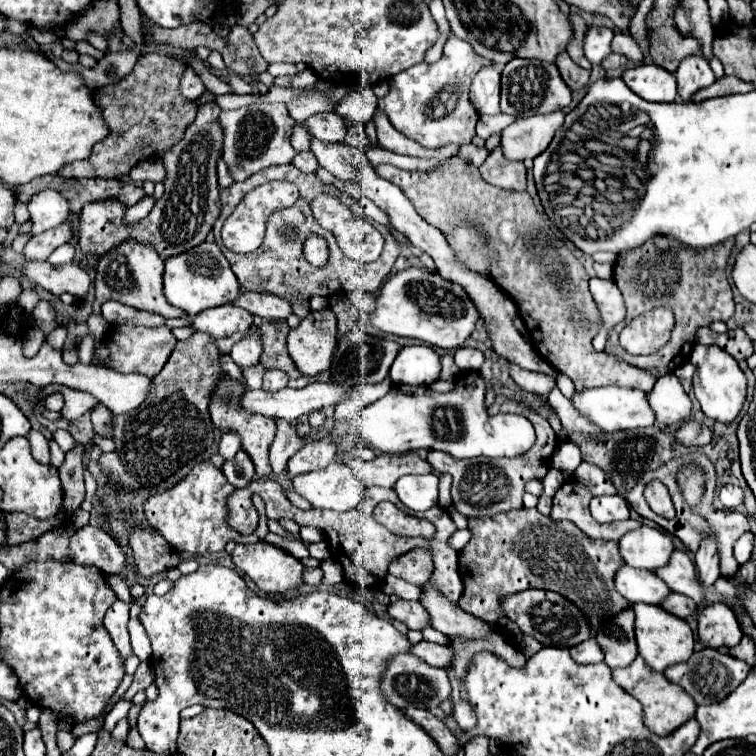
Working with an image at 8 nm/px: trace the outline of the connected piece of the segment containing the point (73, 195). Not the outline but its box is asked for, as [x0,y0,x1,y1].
[16,176,146,214]

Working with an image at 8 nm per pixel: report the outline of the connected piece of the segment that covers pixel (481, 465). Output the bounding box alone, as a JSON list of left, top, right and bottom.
[426,396,556,518]

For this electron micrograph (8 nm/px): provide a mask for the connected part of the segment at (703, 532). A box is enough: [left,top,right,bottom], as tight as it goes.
[624,452,750,578]

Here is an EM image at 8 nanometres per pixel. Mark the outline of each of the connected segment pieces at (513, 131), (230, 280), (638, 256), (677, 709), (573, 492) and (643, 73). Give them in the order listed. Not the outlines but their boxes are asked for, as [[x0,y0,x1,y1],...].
[[500,112,564,160],[164,242,240,312],[604,236,734,374],[612,656,696,736],[550,480,640,542],[622,64,678,102]]

